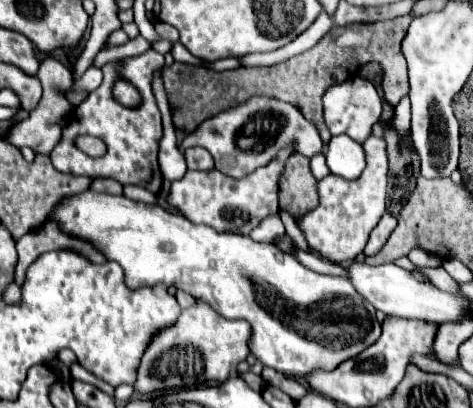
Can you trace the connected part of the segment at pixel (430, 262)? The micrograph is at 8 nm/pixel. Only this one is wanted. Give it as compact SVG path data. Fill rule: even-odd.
M420 248L412 250L412 252L408 254L408 258L410 258L414 264L418 264L418 266L430 266L430 268L436 268L436 266L440 266L440 264L442 264L442 260L440 260L438 256L428 254L428 252L420 250Z

